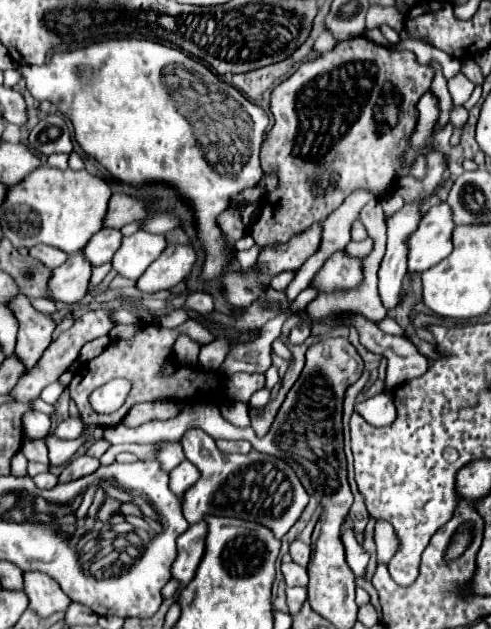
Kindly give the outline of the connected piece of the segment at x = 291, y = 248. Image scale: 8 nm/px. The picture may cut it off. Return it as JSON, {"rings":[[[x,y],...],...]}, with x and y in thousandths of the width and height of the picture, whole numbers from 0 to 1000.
{"rings":[[[633,358],[633,364],[617,367],[601,383],[568,390],[560,396],[536,396],[523,409],[527,437],[568,437],[572,431],[605,431],[625,409],[633,409],[650,396],[654,383],[654,358]]]}

